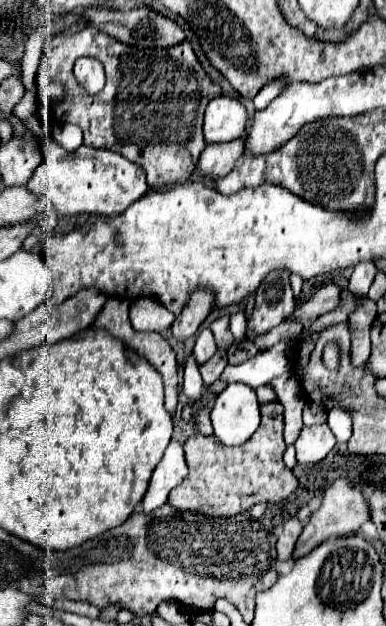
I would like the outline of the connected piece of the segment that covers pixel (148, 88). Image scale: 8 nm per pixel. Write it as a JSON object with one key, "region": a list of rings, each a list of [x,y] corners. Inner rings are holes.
{"region":[[[89,25],[87,29],[79,29],[77,33],[61,33],[61,35],[55,35],[51,41],[45,41],[45,43],[43,43],[43,55],[41,55],[39,67],[41,67],[43,71],[47,71],[47,75],[51,75],[53,79],[57,79],[57,81],[61,81],[61,83],[65,85],[67,97],[65,97],[65,101],[59,105],[57,117],[59,117],[61,121],[65,121],[65,123],[75,123],[75,125],[79,125],[79,127],[83,129],[83,145],[97,147],[97,149],[111,149],[111,151],[123,155],[125,159],[141,165],[141,167],[145,169],[145,173],[147,173],[147,183],[149,183],[149,187],[153,187],[153,189],[165,189],[165,187],[171,187],[171,185],[185,183],[185,181],[189,179],[189,175],[193,175],[193,171],[197,169],[197,159],[199,159],[201,151],[205,149],[205,139],[203,139],[203,129],[201,129],[201,127],[203,127],[203,113],[205,113],[207,103],[209,103],[213,97],[217,97],[217,91],[215,91],[215,83],[211,81],[211,77],[207,75],[207,71],[205,71],[203,65],[199,63],[199,59],[197,59],[197,55],[195,55],[195,51],[193,51],[193,47],[191,47],[189,41],[179,43],[179,45],[169,47],[169,49],[137,49],[137,47],[131,47],[131,45],[121,45],[117,39],[113,39],[113,37],[109,37],[109,35],[97,31],[95,27]],[[79,57],[93,57],[93,59],[101,61],[103,67],[105,67],[107,83],[105,83],[103,91],[99,91],[97,95],[89,95],[77,82],[76,78],[73,77],[73,65],[75,65],[75,61],[77,61]]]}

